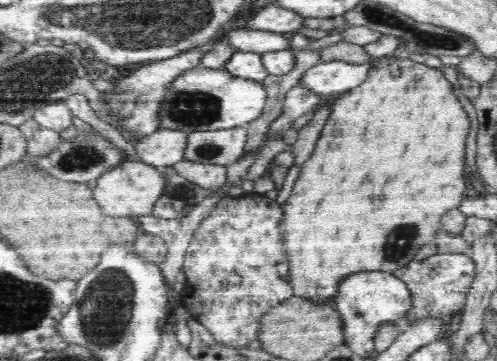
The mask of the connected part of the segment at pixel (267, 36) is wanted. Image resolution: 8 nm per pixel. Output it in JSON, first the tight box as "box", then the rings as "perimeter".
{"box":[223,27,292,54],"perimeter":[[[242,27],[232,29],[223,38],[235,51],[246,50],[258,54],[286,50],[290,46],[292,33],[273,33]]]}

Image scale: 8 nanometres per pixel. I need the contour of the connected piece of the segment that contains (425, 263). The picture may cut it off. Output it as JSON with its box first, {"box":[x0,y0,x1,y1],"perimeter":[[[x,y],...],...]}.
{"box":[392,253,476,325],"perimeter":[[[446,253],[429,256],[421,261],[410,261],[392,272],[406,283],[411,294],[412,306],[404,315],[404,321],[414,325],[420,318],[455,318],[466,306],[468,290],[476,276],[476,263],[464,253]]]}

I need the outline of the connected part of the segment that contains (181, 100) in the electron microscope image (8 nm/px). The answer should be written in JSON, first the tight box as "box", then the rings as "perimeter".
{"box":[160,66,266,134],"perimeter":[[[204,66],[182,72],[164,96],[160,108],[162,129],[180,130],[188,134],[196,131],[229,130],[256,120],[266,106],[266,89],[261,82],[236,77],[224,70]]]}

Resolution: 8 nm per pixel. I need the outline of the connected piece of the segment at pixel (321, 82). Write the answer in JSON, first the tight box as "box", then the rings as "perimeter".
{"box":[302,59,374,99],"perimeter":[[[374,59],[366,64],[352,64],[344,61],[319,61],[302,76],[302,85],[326,99],[360,86],[366,80]]]}

